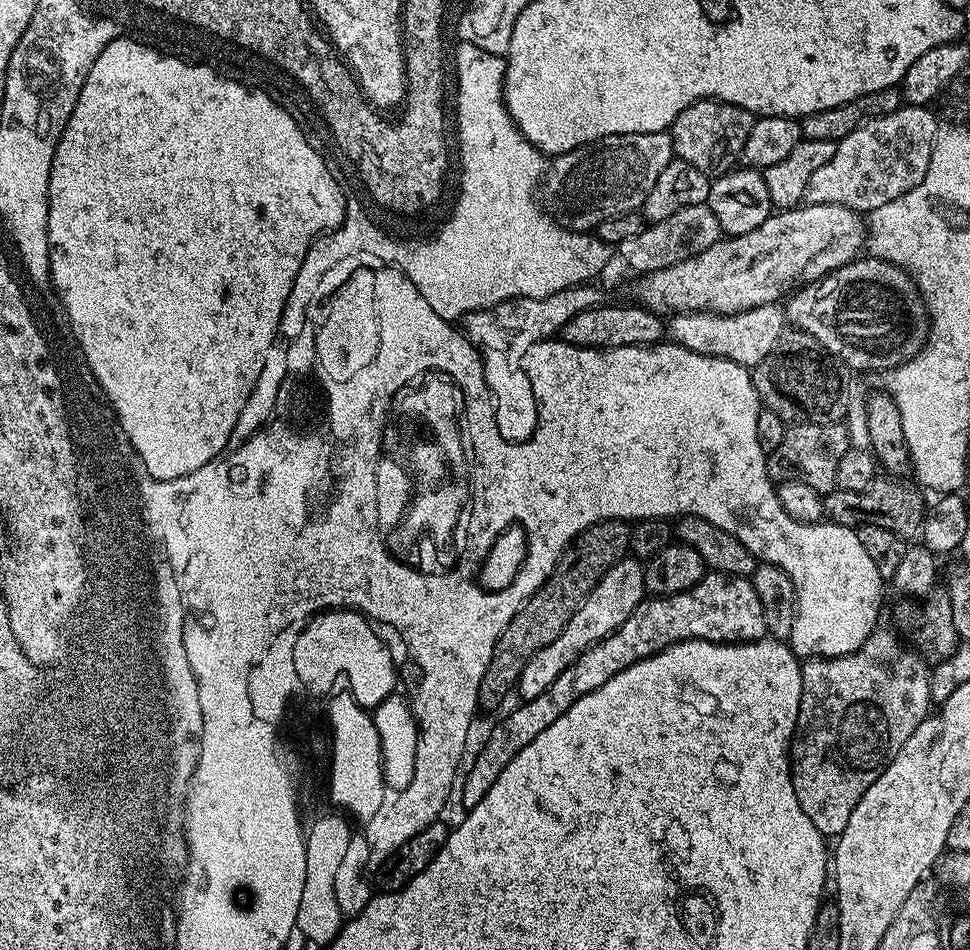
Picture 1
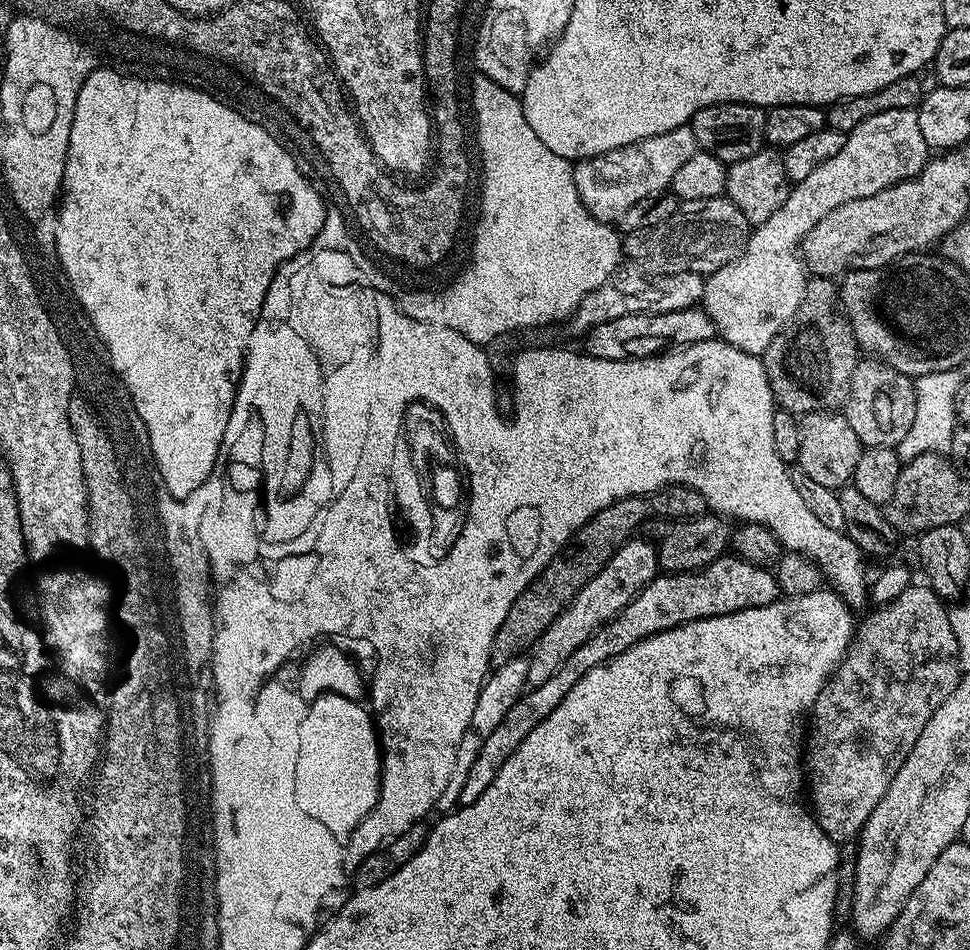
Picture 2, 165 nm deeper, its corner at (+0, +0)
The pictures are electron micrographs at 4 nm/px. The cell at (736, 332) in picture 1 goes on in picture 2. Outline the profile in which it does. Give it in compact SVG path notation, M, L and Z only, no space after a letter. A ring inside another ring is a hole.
M911 108L910 110L886 110L882 114L874 114L870 118L866 118L866 122L862 122L862 126L858 126L853 132L845 135L842 150L838 150L838 154L834 154L834 158L830 158L827 162L822 162L822 166L818 166L818 170L813 170L809 176L795 181L795 183L791 185L786 202L782 202L782 206L778 206L778 210L774 210L774 214L770 214L770 218L766 218L766 222L755 225L755 227L751 229L748 242L744 245L740 255L735 256L730 262L723 264L718 270L707 273L704 282L702 307L704 313L712 320L712 325L716 328L719 339L725 340L730 346L734 346L746 354L763 357L764 351L770 346L770 342L774 342L774 338L786 327L792 315L798 310L798 306L804 297L804 287L808 285L809 277L806 275L806 265L801 248L804 239L810 234L810 230L814 230L814 226L818 226L818 222L822 218L826 218L826 214L830 214L830 210L834 210L846 202L854 202L858 198L870 198L874 194L878 194L882 190L894 186L900 180L909 180L911 176L917 176L917 174L924 169L924 165L928 163L930 159L930 149L925 139L922 138L921 127L918 126L918 114L916 111L917 109L915 108Z

